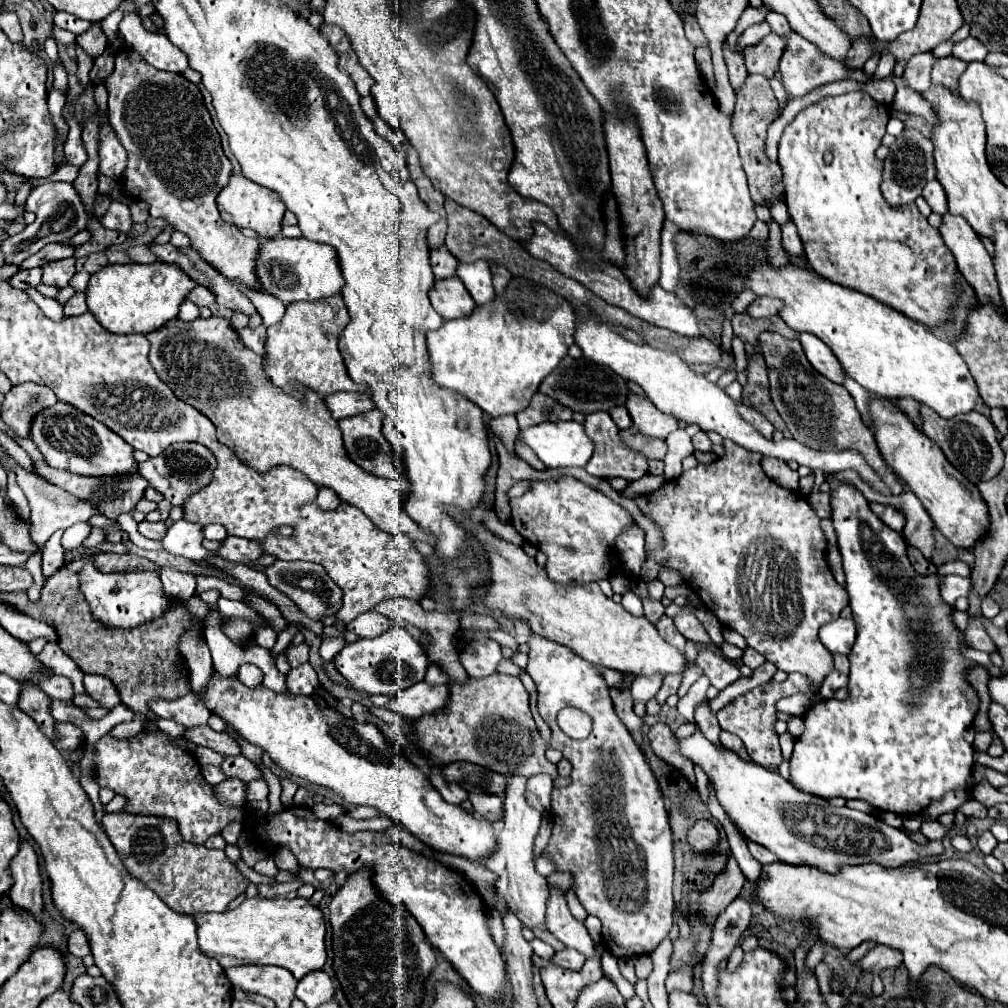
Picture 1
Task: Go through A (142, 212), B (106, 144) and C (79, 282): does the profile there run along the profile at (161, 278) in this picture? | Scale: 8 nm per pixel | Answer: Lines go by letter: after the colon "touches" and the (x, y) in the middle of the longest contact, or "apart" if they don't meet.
A: apart
B: apart
C: touches (87, 283)

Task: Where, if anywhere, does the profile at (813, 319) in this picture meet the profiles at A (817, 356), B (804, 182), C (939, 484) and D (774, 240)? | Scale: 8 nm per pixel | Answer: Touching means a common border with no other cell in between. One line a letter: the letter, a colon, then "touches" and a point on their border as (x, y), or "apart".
A: touches (828, 349)
B: touches (870, 296)
C: touches (883, 397)
D: touches (778, 266)

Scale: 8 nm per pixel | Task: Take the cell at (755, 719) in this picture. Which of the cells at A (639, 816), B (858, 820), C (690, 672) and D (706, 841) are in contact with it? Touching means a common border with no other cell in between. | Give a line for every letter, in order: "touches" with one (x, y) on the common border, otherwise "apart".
A: apart
B: touches (761, 765)
C: apart
D: apart

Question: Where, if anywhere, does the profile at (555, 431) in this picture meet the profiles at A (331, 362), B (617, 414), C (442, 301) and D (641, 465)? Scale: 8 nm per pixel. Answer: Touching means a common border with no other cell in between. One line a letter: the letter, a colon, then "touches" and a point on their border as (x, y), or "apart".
A: apart
B: apart
C: apart
D: touches (591, 440)

